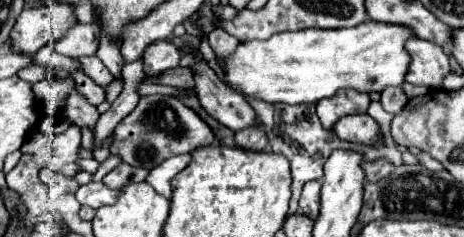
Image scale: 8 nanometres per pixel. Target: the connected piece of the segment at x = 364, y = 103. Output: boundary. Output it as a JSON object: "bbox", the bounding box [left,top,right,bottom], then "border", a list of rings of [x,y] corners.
{"bbox":[317,90,369,130],"border":[[[339,90],[335,96],[331,98],[323,98],[321,102],[317,102],[317,116],[321,120],[321,124],[329,130],[333,128],[333,122],[337,122],[337,118],[343,118],[345,114],[361,114],[367,112],[369,108],[369,94],[359,92],[359,90]]]}

